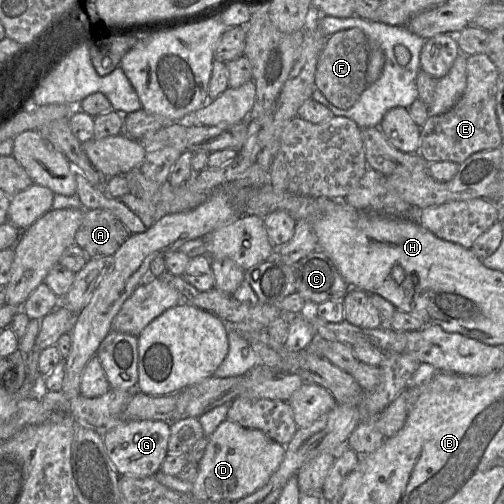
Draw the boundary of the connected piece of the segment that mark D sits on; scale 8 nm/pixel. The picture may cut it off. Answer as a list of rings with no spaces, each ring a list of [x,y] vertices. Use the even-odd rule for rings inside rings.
[[[226,419],[209,436],[205,453],[198,463],[198,474],[193,481],[191,496],[193,499],[212,502],[235,502],[245,498],[269,481],[271,475],[279,468],[285,453],[286,446],[272,440],[262,431],[245,428],[236,422]]]

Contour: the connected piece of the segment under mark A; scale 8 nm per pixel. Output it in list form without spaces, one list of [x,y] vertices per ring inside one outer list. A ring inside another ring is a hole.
[[[105,209],[85,210],[75,235],[75,244],[82,248],[88,257],[109,257],[120,248],[129,235],[128,229],[112,212]]]

